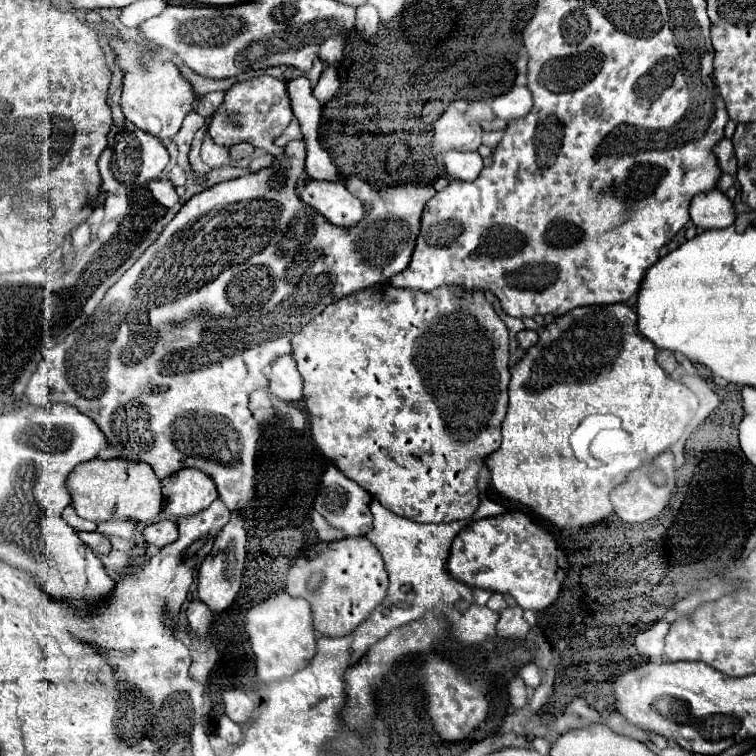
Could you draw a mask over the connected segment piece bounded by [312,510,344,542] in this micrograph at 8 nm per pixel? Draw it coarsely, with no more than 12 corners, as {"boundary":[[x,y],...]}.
{"boundary":[[316,510],[312,526],[322,542],[344,538],[342,530],[334,528]]}

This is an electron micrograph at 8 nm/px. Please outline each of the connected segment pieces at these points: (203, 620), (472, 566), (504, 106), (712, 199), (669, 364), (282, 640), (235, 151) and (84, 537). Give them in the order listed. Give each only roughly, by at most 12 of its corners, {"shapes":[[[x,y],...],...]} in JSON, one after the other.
{"shapes":[[[200,598],[190,600],[186,616],[194,634],[206,634],[212,612]],[[526,512],[476,520],[448,570],[544,610],[568,558]],[[514,86],[492,100],[492,112],[516,120],[530,112],[526,86]],[[720,190],[692,198],[690,218],[696,226],[726,228],[736,212]],[[658,350],[656,360],[668,374],[678,362],[670,350]],[[274,590],[246,612],[266,684],[316,654],[310,604]],[[252,144],[232,146],[230,158],[242,160],[248,158],[256,148]],[[80,532],[80,540],[96,554],[110,552],[110,540],[100,532]]]}

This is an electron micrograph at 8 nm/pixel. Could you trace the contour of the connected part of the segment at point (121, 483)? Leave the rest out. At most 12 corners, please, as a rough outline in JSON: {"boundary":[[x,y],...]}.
{"boundary":[[88,460],[66,480],[92,522],[156,522],[160,480],[148,464]]}

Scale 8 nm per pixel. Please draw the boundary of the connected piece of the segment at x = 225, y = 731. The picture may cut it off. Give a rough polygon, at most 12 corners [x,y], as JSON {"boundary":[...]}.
{"boundary":[[228,716],[218,722],[218,736],[230,744],[242,742],[242,730]]}

